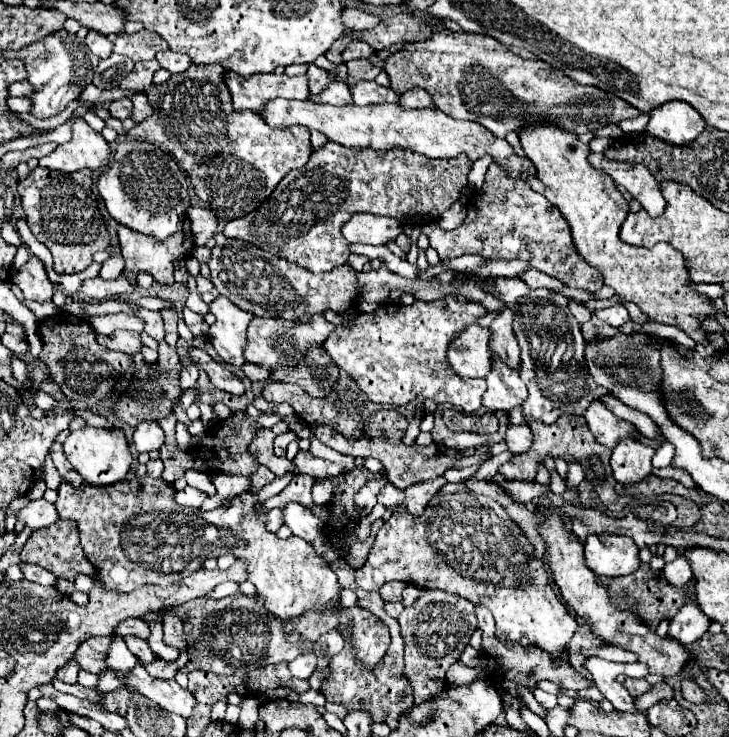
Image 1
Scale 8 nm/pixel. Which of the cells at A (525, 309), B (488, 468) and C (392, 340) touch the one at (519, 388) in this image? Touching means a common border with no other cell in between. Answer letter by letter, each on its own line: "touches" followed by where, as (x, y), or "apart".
A: touches (525, 384)
B: apart
C: touches (484, 392)

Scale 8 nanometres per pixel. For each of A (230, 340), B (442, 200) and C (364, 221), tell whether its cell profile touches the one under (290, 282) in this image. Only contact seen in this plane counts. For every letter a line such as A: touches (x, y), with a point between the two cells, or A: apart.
A: touches (237, 305)
B: touches (284, 257)
C: apart

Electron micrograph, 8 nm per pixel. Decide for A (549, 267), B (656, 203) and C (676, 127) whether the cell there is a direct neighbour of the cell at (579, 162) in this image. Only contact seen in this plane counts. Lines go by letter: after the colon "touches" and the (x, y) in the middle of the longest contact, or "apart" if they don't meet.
A: touches (569, 230)
B: touches (602, 171)
C: apart

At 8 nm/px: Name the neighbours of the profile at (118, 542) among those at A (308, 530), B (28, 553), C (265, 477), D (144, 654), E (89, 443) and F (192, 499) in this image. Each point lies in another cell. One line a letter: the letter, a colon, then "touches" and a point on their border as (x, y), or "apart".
A: touches (302, 539)
B: touches (80, 542)
C: touches (262, 486)
D: apart
E: touches (102, 485)
F: touches (180, 504)

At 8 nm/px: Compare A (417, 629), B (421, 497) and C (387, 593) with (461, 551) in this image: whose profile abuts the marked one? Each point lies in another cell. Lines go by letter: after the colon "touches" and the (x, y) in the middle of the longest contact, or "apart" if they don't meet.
A: touches (456, 595)
B: touches (427, 503)
C: touches (391, 581)

